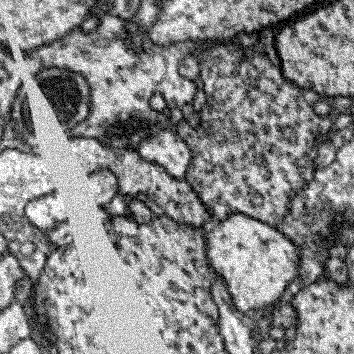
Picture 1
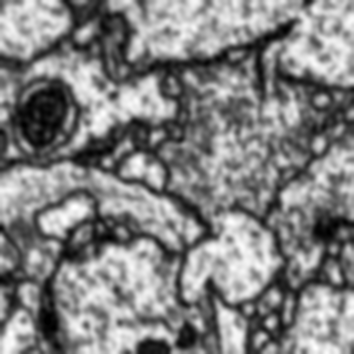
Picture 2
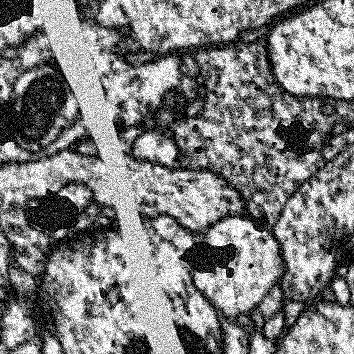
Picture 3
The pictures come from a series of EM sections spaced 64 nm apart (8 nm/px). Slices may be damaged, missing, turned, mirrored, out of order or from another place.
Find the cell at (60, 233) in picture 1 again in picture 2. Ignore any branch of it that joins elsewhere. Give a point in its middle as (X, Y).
(85, 234)

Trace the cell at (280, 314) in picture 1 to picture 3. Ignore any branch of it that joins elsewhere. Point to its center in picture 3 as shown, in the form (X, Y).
(267, 309)

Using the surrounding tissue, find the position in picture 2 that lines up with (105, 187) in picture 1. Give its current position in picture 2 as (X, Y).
(84, 208)

